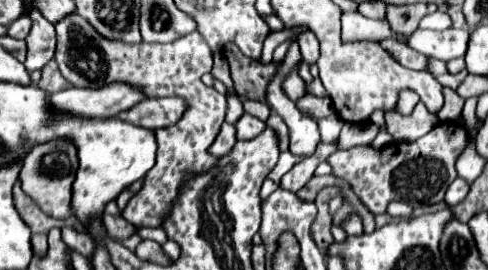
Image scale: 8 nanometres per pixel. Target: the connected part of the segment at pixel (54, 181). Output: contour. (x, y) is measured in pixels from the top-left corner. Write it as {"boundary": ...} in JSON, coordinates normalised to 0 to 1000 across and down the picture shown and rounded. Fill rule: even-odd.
{"boundary":[[[117,511],[92,533],[76,533],[47,593],[47,622],[39,644],[43,696],[51,696],[55,726],[68,726],[68,741],[76,741],[76,763],[96,800],[137,807],[145,793],[145,681],[154,667],[158,615],[158,548],[154,533],[145,533],[145,519]]]}

